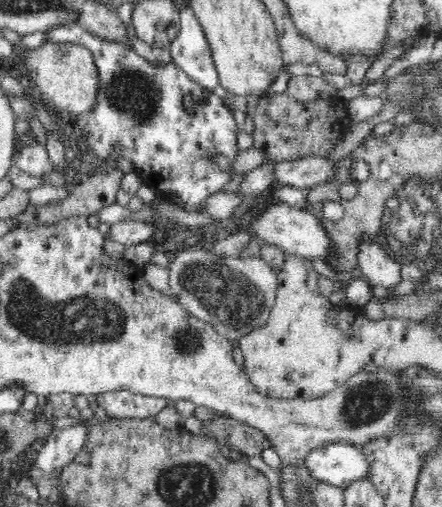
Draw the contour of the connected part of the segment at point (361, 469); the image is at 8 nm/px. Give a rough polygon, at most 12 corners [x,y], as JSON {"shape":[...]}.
{"shape":[[346,441],[311,450],[314,478],[343,488],[372,480],[361,446]]}

